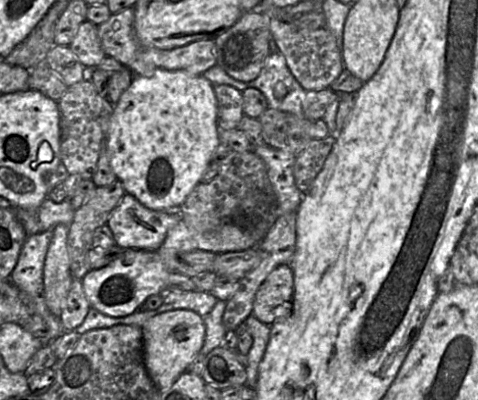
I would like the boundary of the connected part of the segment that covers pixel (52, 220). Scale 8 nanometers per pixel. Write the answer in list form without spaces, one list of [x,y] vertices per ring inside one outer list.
[[[46,198],[37,209],[16,207],[16,216],[27,236],[44,232],[58,224],[70,225],[74,215],[75,210],[68,199],[56,203]]]

